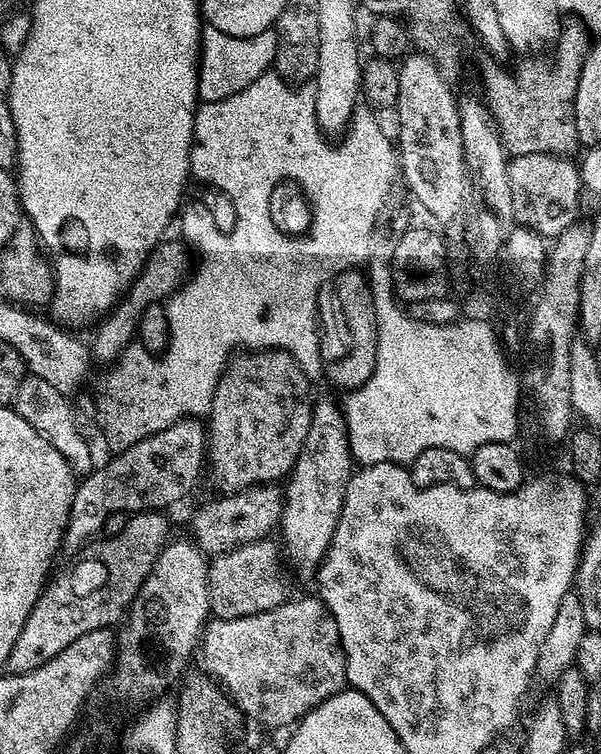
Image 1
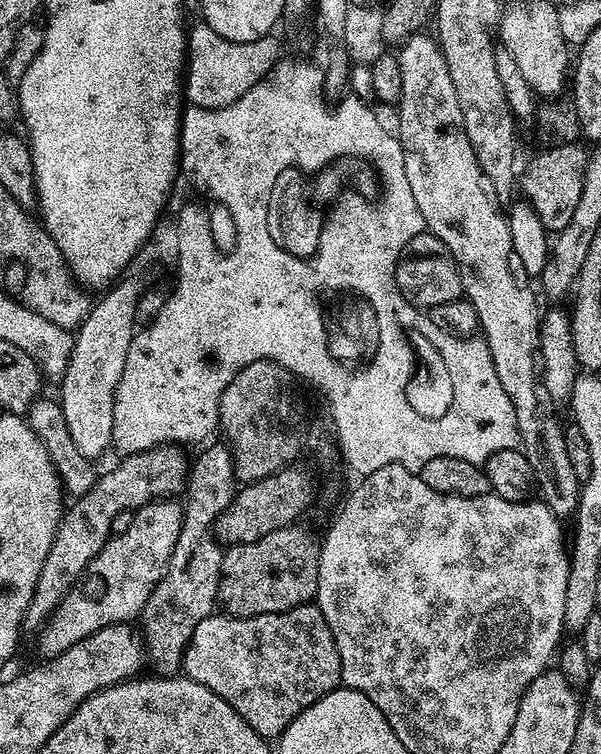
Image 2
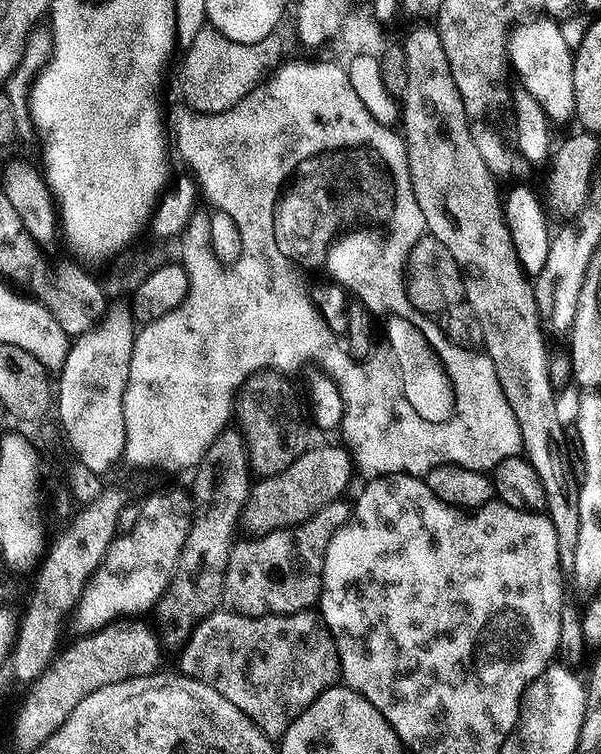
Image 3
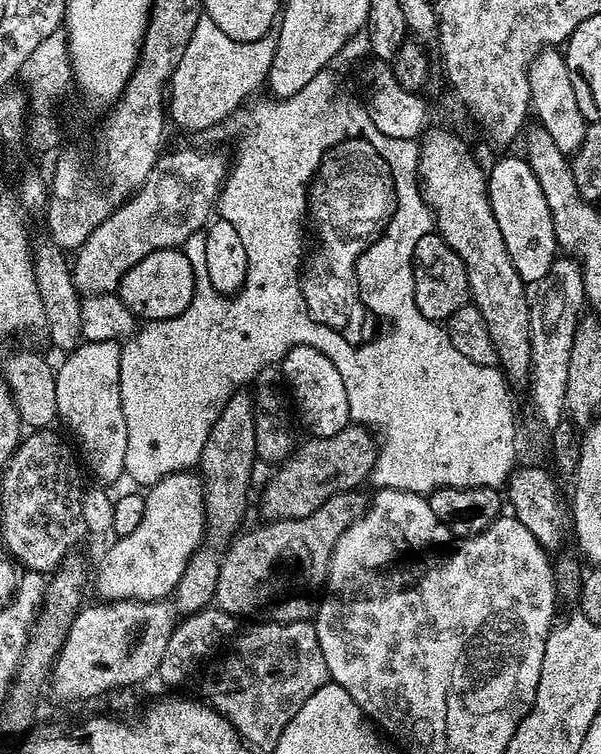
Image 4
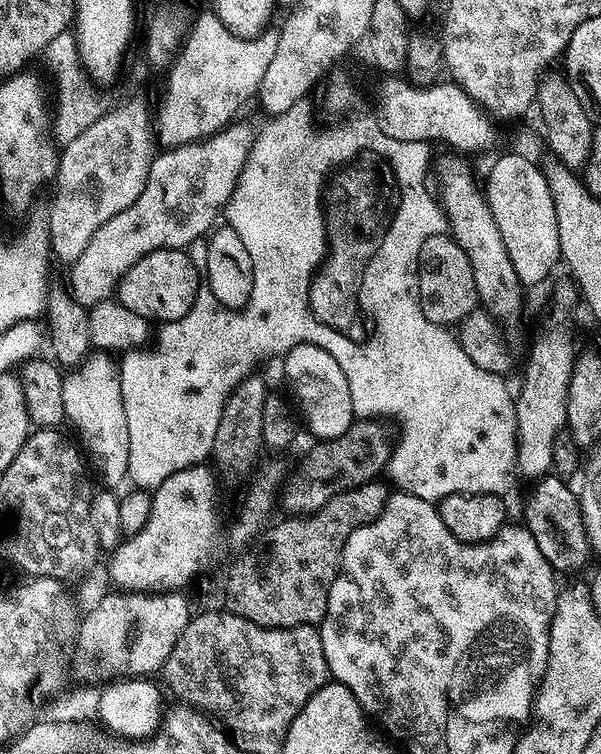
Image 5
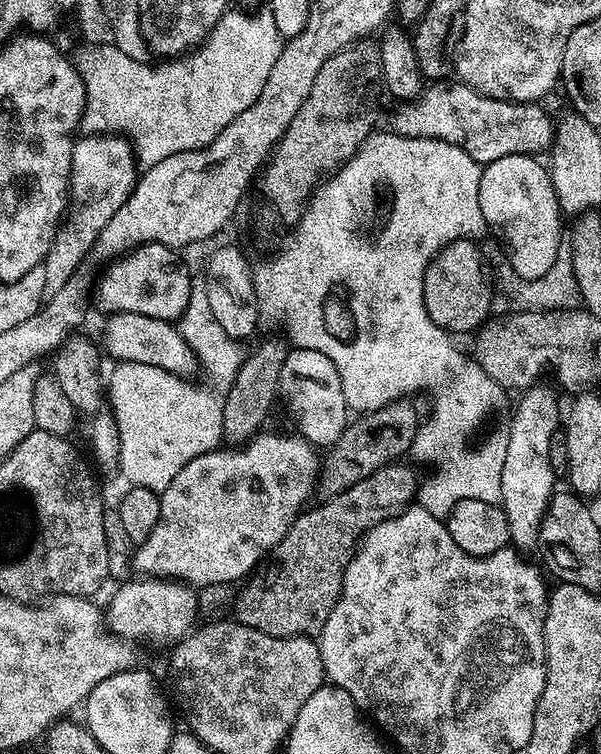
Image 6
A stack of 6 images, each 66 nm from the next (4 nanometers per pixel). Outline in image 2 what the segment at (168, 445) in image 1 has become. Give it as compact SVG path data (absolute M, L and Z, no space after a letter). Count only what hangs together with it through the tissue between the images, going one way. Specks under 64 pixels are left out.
M164 446L159 450L125 456L119 461L121 464L114 465L105 476L103 473L90 491L75 497L72 504L67 505L64 515L60 517L50 554L46 554L46 562L42 562L42 574L38 574L32 601L24 612L25 629L39 629L64 601L64 597L80 583L93 558L113 535L111 520L116 514L132 512L144 504L151 504L153 500L172 498L185 491L190 460L180 452L183 451Z

